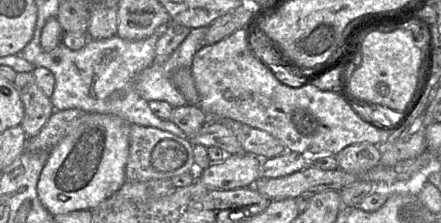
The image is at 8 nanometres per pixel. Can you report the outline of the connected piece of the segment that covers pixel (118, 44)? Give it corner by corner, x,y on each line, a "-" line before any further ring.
160,25
150,36
140,40
124,39
117,34
104,39
89,39
87,44
79,50
72,50
61,42
53,50
45,51
40,43
40,46
38,46
39,54
34,58
36,60
33,61
33,65
49,69
55,77
54,91
51,96
55,111
80,109
85,112
107,113
118,116
130,124
154,127
179,137
186,137
185,132
175,123
157,117
150,109
149,102
140,97
135,91
135,79
142,70
154,62
156,43
166,31
167,26

